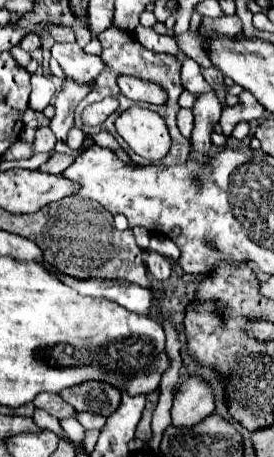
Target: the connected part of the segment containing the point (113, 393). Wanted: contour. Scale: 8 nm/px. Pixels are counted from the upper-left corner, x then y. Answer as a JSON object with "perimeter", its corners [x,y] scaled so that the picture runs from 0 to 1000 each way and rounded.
{"perimeter":[[[318,836],[274,849],[245,849],[245,858],[215,862],[237,880],[252,880],[281,902],[347,902],[398,915],[442,884],[442,858],[405,849],[398,840]]]}

